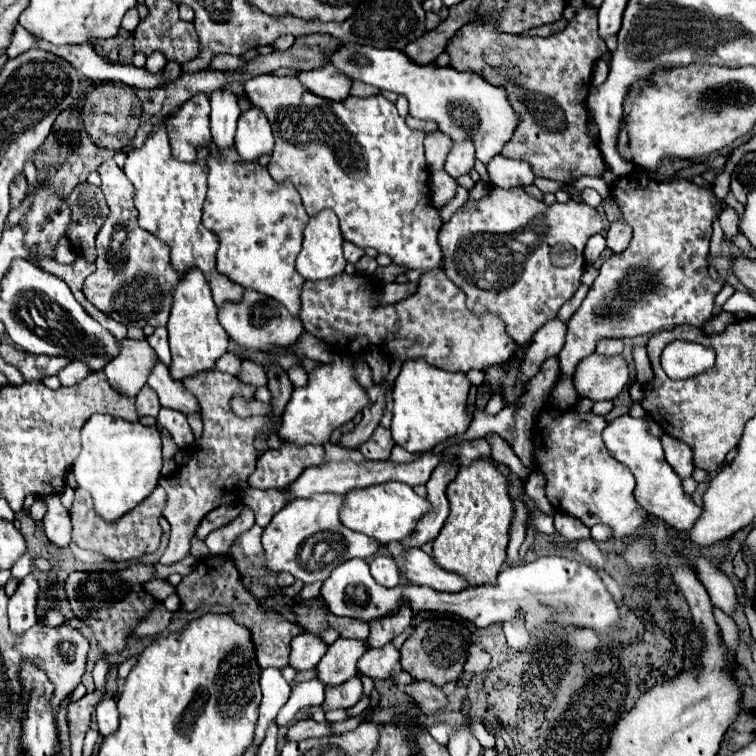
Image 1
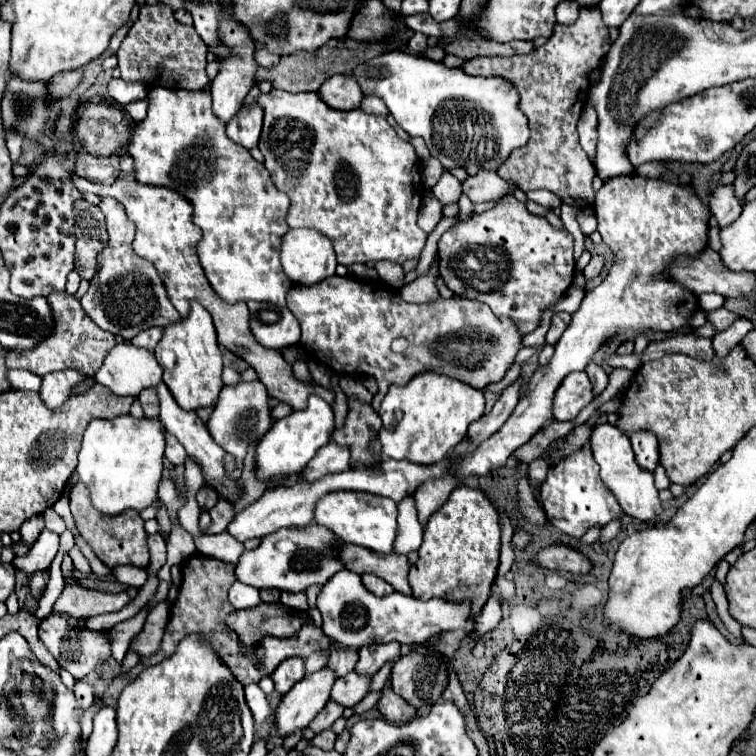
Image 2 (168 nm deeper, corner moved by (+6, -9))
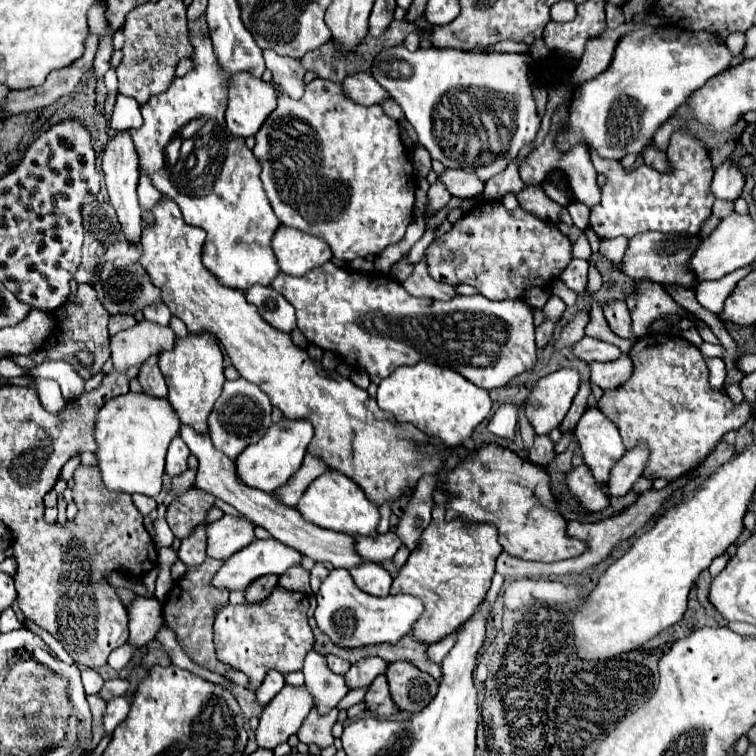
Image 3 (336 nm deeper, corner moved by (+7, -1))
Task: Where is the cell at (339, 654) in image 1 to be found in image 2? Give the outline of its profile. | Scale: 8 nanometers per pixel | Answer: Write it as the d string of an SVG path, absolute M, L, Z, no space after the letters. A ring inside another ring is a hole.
M322 667L318 673L298 681L276 707L274 725L278 729L278 737L286 739L296 731L306 729L328 703L332 683L334 673L328 667Z

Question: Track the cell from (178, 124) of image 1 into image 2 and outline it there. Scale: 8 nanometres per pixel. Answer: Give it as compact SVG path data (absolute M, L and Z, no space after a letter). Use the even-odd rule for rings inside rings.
M154 87L150 89L148 93L148 115L146 119L140 123L134 125L134 135L130 139L130 145L128 145L128 153L132 155L134 159L134 177L142 183L142 185L158 185L158 187L166 187L166 189L172 189L172 191L178 191L182 197L190 199L192 207L194 207L194 223L202 229L204 237L202 237L202 243L198 245L198 257L200 257L200 265L212 285L212 289L228 303L236 303L236 301L272 301L272 303L278 303L280 307L286 305L286 291L290 289L292 281L284 275L282 271L282 265L280 265L280 239L282 235L288 231L288 225L286 225L286 213L288 213L288 207L290 207L290 199L286 193L278 191L274 185L272 185L272 179L270 179L270 173L264 169L262 163L254 161L252 155L248 153L248 149L244 147L238 147L236 143L232 143L226 133L224 133L224 123L214 115L212 111L212 99L210 99L210 93L208 89L202 89L202 91L188 91L185 89L166 89L164 87Z

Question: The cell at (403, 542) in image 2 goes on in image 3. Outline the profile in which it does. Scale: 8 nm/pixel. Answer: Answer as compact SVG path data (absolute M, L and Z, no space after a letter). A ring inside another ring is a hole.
M389 531L387 535L393 535L393 545L375 545L371 541L367 543L367 539L357 539L359 541L359 545L357 545L359 555L365 555L365 559L369 559L373 563L381 563L385 559L391 559L403 543L401 543L401 539L397 537L395 531Z

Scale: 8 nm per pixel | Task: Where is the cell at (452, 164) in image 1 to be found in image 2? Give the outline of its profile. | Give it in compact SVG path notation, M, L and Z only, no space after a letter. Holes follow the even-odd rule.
M444 171L440 181L432 187L432 193L436 199L440 199L442 205L458 203L460 195L462 195L462 183L458 179L454 179L448 171Z

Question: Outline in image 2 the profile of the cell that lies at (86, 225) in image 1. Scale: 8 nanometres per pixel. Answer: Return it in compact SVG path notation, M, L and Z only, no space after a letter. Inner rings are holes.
M88 201L76 203L76 213L76 273L90 281L96 273L96 257L108 243L106 219L100 207Z

